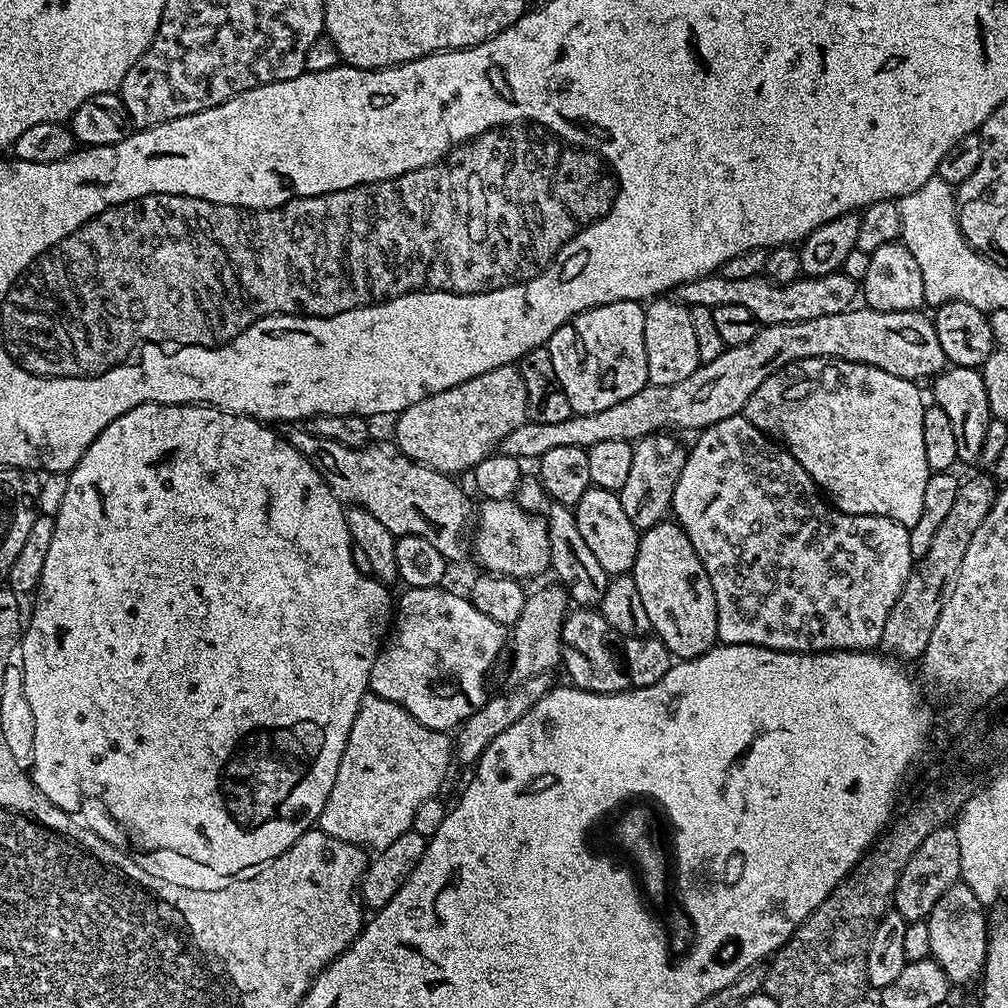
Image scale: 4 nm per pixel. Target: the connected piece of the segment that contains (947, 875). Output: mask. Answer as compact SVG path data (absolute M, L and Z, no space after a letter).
M952 826L933 828L932 832L922 838L922 844L914 850L910 862L896 880L894 908L904 916L906 921L924 920L934 910L934 902L942 896L951 884L960 880L960 851L956 829Z

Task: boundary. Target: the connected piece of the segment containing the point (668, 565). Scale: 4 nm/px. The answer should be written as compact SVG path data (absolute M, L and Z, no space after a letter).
M661 522L641 535L630 575L638 586L655 639L662 641L677 661L696 660L717 643L714 590L698 554L679 524Z

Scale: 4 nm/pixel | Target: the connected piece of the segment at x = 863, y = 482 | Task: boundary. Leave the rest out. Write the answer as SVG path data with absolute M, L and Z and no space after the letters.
M833 356L806 358L793 364L787 364L785 368L779 368L774 374L770 374L770 378L766 378L766 382L762 382L762 386L758 386L758 390L754 390L754 394L750 394L742 415L765 436L775 438L783 447L787 448L792 457L806 470L806 474L810 474L810 478L816 483L817 488L823 490L827 495L829 492L830 495L836 496L834 504L840 511L851 516L885 516L909 529L914 526L914 522L918 522L919 516L922 515L922 498L930 475L926 462L926 446L922 442L922 418L926 401L920 397L920 392L916 388L919 387L913 381L903 380L886 370L875 368L869 364L856 364L853 360L836 360Z

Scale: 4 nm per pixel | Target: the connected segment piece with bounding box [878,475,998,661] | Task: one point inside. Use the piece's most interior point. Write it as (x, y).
(912, 619)

